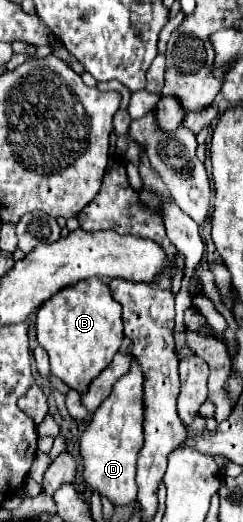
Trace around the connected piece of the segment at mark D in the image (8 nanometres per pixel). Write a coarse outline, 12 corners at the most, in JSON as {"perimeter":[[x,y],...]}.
{"perimeter":[[136,358],[80,438],[84,482],[136,500],[144,372]]}

